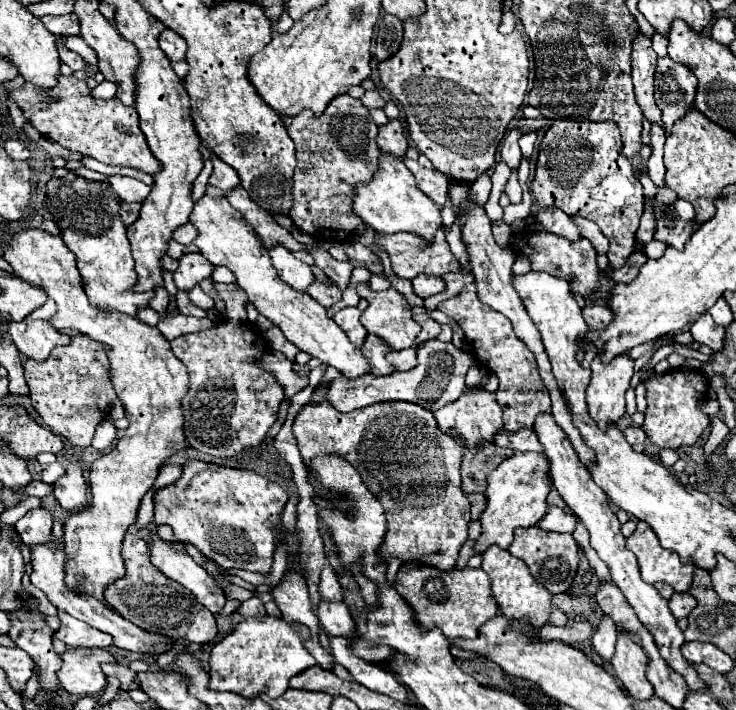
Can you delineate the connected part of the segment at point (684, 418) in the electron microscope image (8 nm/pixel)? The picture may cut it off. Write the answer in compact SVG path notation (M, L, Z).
M678 367L662 375L652 375L646 381L646 399L648 409L644 413L642 429L660 449L690 447L710 425L710 417L700 411L700 403L708 399L708 377L702 373L702 369Z

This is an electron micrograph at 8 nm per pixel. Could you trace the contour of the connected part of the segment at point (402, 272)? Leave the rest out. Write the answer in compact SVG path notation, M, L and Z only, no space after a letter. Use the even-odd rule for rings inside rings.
M444 229L436 233L436 241L428 245L428 249L420 249L410 233L398 233L396 237L376 233L374 241L382 251L388 253L392 271L402 279L414 279L420 273L442 277L444 273L460 269L458 259L452 255L450 245L446 243Z

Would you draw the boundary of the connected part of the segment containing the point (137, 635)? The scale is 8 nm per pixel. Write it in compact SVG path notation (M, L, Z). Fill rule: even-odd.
M50 537L44 545L30 545L30 555L32 555L32 575L30 575L32 585L38 587L52 601L52 605L56 605L58 609L62 609L62 611L70 613L72 617L76 617L76 619L112 635L114 645L118 649L124 649L124 651L130 651L130 653L140 653L140 655L144 655L144 653L166 653L178 643L178 639L148 633L148 631L132 625L130 621L122 619L118 613L114 613L108 605L100 603L98 599L86 597L86 595L80 595L80 593L68 589L66 581L64 581L64 565L68 561L68 557L64 553L64 539Z

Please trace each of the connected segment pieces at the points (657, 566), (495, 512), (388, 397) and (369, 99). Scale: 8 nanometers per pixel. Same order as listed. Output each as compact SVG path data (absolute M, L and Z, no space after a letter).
M638 523L636 531L626 539L626 547L636 555L646 583L668 583L676 593L690 589L694 565L684 565L676 553L664 549L646 523Z
M516 451L510 459L502 461L488 475L486 509L480 515L482 535L474 543L474 551L484 553L492 545L498 545L500 549L508 549L514 529L532 527L544 517L544 513L548 509L546 495L550 493L550 489L552 489L552 481L548 475L548 457L546 455Z
M436 339L436 341L430 341L428 345L418 347L418 361L420 361L420 365L416 369L404 371L404 373L394 371L392 375L384 375L384 377L368 373L364 377L358 377L356 381L338 377L328 383L326 399L340 413L348 413L348 411L368 407L374 403L384 403L384 401L408 401L408 403L416 403L424 409L436 411L442 405L456 401L466 391L464 377L466 377L466 371L470 369L470 365L474 363L472 355L460 351L452 343L442 343Z
M366 91L366 95L360 99L364 103L366 109L384 109L386 101L382 99L382 95L378 91Z

